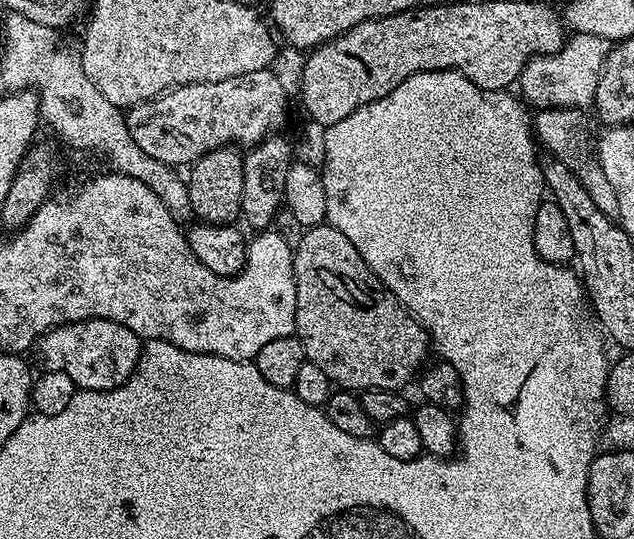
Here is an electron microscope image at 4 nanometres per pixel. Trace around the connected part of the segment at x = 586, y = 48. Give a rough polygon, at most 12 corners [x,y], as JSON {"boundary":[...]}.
{"boundary":[[575,34],[517,88],[535,110],[590,109],[612,41]]}

